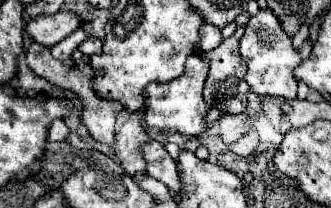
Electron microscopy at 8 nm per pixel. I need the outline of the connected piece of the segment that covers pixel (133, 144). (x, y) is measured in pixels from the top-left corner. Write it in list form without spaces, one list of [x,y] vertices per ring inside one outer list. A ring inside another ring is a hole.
[[[122,110],[116,118],[116,144],[114,152],[124,166],[128,176],[138,176],[140,172],[146,172],[146,162],[140,154],[140,136],[148,136],[142,126],[142,110],[140,112],[128,112]]]

